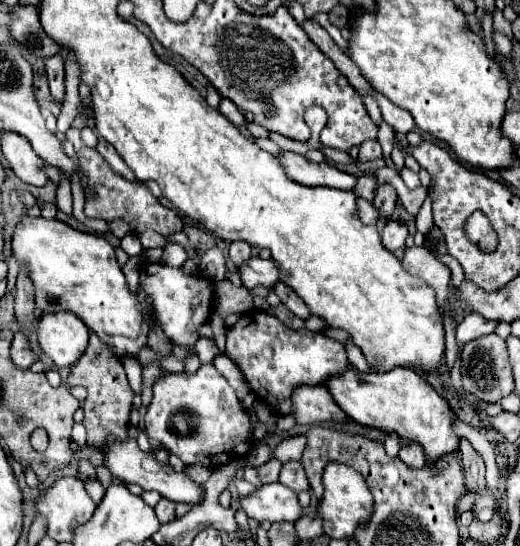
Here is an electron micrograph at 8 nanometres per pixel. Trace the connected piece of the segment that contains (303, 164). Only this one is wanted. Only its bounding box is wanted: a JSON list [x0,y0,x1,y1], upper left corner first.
[281,152,357,190]

